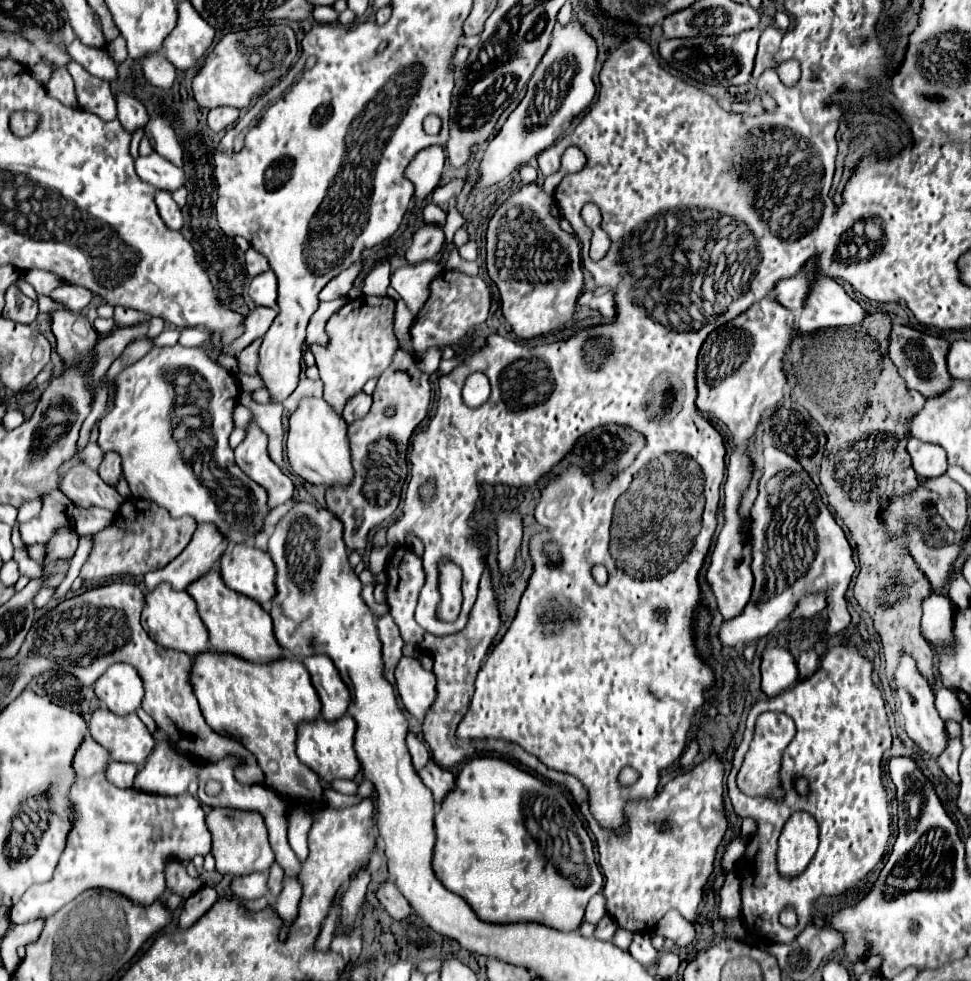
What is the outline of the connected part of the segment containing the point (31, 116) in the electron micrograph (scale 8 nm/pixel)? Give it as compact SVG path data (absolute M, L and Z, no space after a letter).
M19 111L10 118L11 131L19 137L32 134L37 127L38 116L34 112Z

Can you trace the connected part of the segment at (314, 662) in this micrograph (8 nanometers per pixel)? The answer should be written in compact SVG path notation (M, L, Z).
M309 656L303 658L303 664L309 670L311 682L321 698L321 716L325 720L341 718L347 712L351 696L333 660L327 656Z

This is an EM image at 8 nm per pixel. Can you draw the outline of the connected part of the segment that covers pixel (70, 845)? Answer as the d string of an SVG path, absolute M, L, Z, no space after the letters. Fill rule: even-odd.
M95 774L91 778L75 776L75 782L69 790L69 804L69 820L73 828L67 836L67 846L57 862L53 878L47 884L33 886L23 894L21 904L13 906L9 912L9 924L21 924L35 916L49 918L67 902L71 902L77 894L91 888L113 890L135 904L149 906L167 892L165 870L171 862L181 862L183 866L187 866L195 854L207 854L211 850L211 838L205 826L205 812L199 800L195 800L189 792L179 796L155 796L135 788L117 788L107 782L103 774Z

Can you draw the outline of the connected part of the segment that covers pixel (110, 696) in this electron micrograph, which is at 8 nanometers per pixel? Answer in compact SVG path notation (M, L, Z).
M113 664L97 682L95 682L97 698L117 716L133 714L141 708L145 690L143 680L139 678L133 666Z

